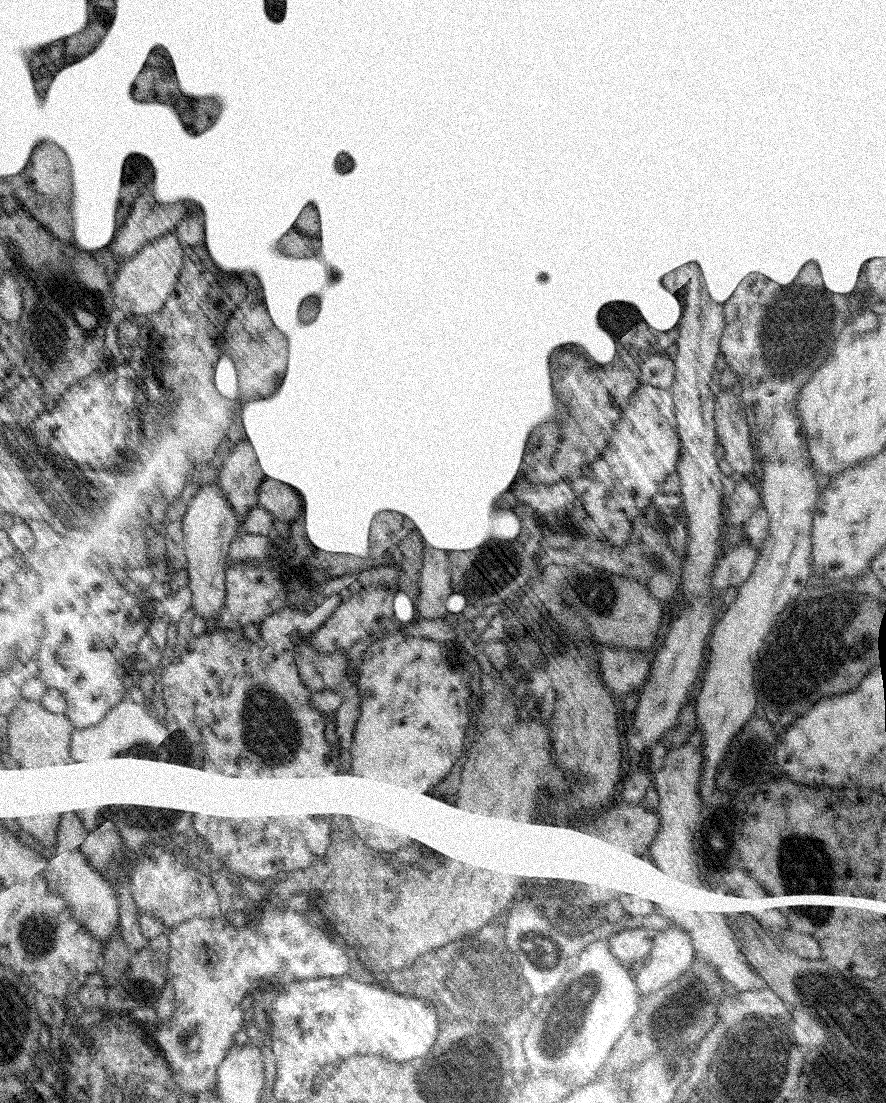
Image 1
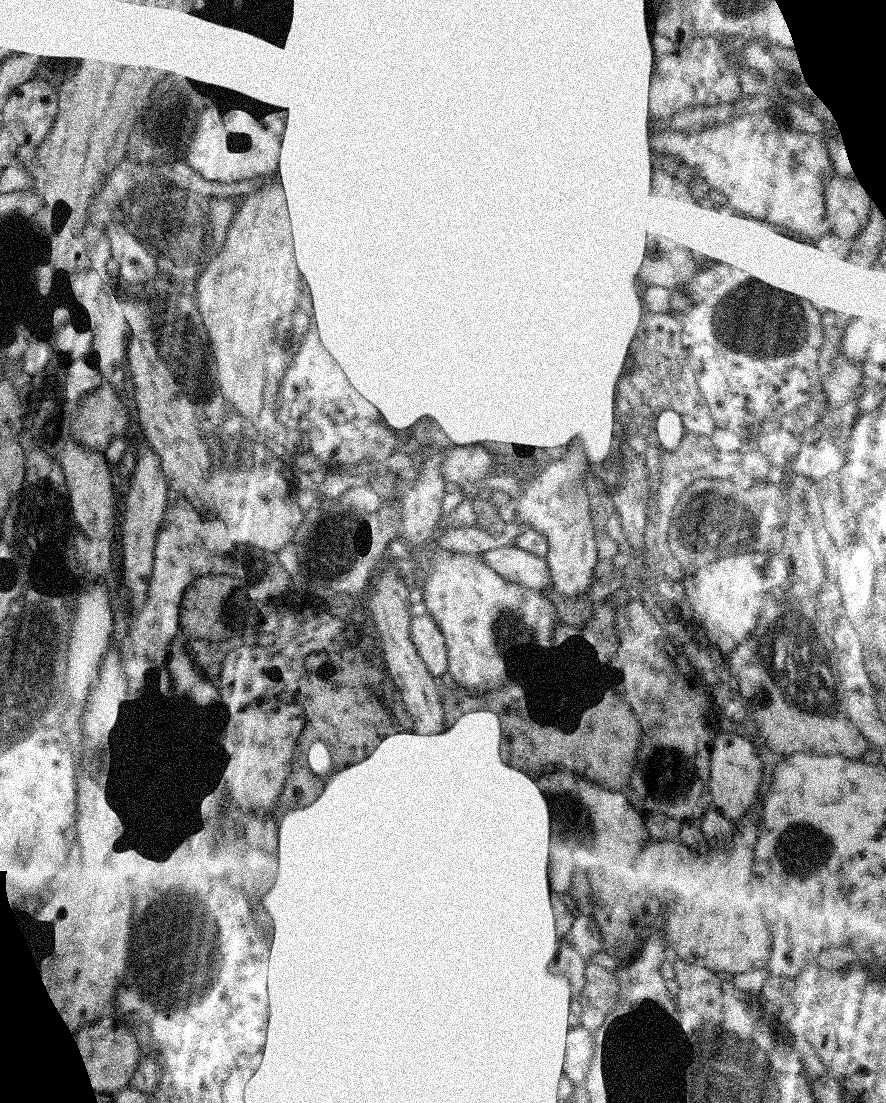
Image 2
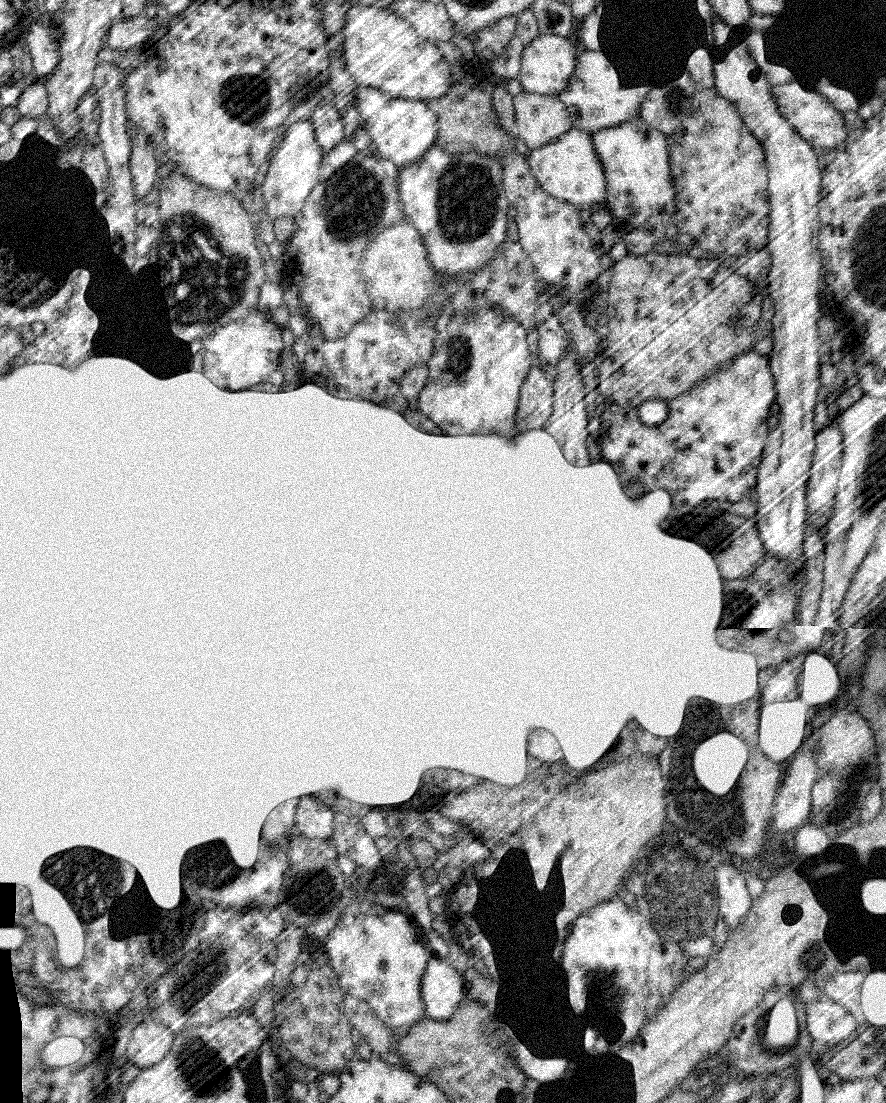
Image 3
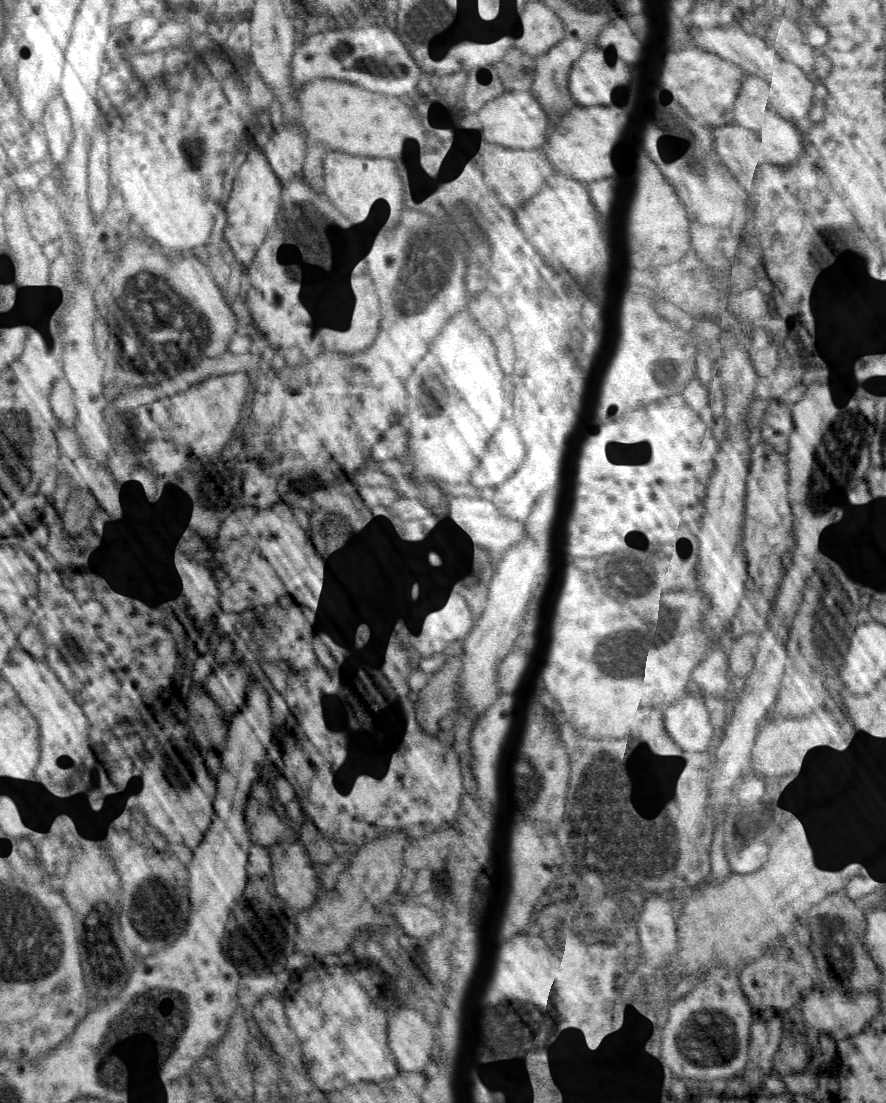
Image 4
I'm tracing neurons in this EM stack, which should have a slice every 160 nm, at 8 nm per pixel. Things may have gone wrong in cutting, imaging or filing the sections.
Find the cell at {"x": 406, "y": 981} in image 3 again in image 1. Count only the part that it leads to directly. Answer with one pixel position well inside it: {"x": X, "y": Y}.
{"x": 211, "y": 965}

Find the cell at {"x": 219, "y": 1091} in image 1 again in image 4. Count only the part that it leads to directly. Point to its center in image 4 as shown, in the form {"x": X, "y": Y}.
{"x": 411, "y": 1035}

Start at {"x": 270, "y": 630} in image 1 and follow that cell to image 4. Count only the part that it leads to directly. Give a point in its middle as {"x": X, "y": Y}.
{"x": 435, "y": 622}

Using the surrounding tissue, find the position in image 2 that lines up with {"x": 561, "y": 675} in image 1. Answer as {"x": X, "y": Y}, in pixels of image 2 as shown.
{"x": 219, "y": 483}

